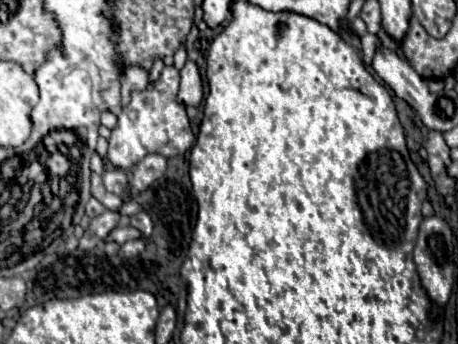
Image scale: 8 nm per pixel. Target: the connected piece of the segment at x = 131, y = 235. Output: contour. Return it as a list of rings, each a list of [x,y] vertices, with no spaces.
[[[114,227],[114,231],[108,235],[108,241],[114,241],[118,245],[130,241],[130,239],[140,239],[140,231],[134,227]]]

